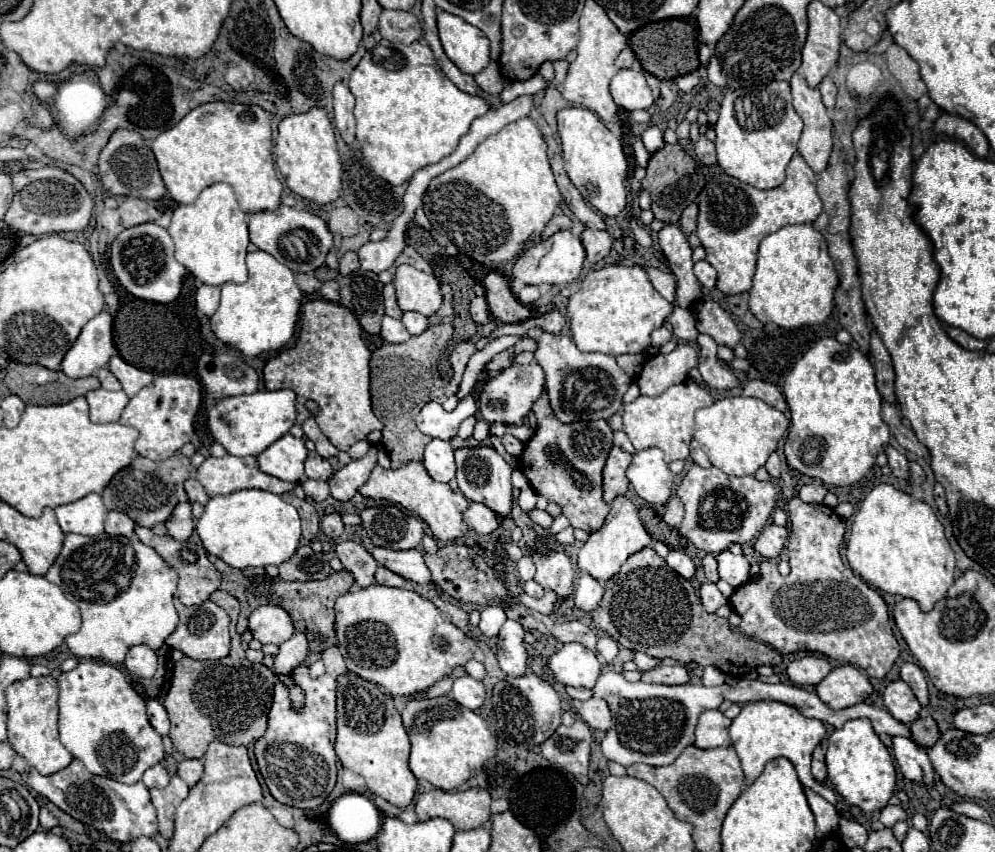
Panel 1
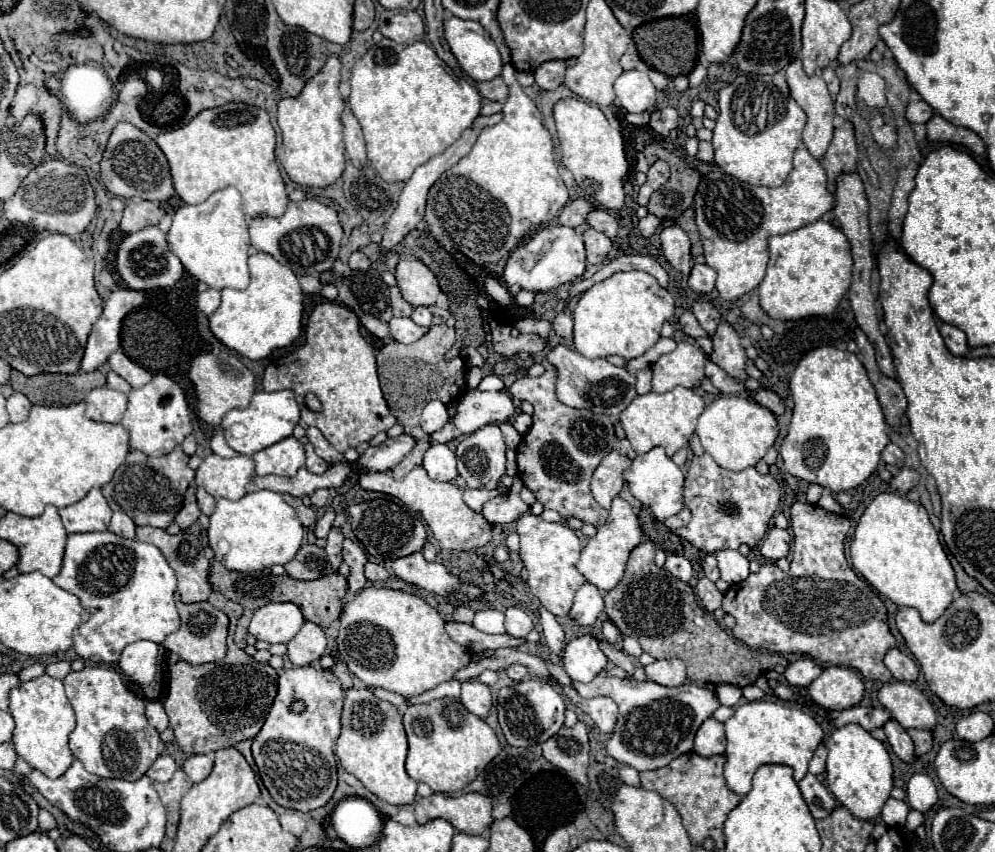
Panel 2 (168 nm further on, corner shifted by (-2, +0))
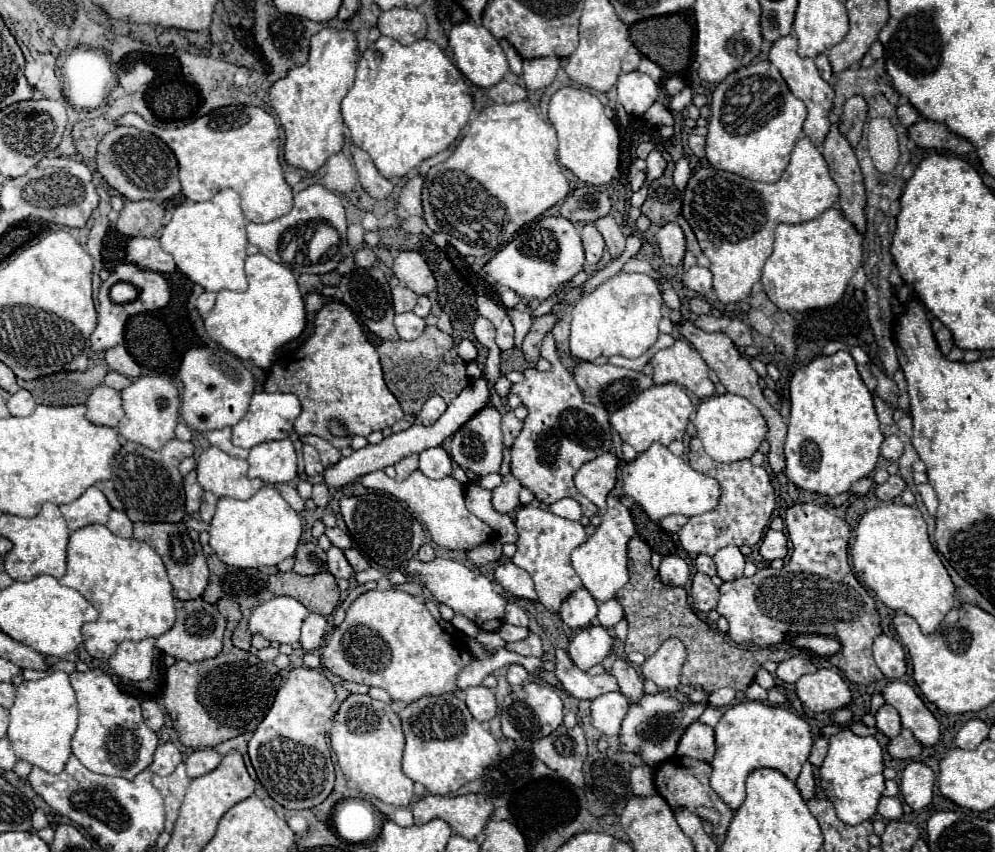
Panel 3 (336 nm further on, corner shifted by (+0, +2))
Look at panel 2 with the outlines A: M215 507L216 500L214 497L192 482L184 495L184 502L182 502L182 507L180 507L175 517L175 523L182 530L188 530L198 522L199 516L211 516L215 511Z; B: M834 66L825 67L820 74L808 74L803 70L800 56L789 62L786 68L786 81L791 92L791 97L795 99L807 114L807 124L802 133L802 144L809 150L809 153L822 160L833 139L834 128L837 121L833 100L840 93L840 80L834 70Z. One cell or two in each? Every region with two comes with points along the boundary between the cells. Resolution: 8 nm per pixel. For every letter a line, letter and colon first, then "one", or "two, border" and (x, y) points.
A: two, border (196, 486), (196, 502), (202, 514)
B: two, border (820, 73), (828, 88), (828, 93), (833, 98)

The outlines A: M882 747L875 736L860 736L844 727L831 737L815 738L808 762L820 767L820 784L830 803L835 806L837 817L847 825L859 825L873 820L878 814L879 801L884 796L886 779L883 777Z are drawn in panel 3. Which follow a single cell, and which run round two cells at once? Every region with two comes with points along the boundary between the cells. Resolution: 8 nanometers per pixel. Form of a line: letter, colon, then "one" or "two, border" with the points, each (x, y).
A: two, border (828, 737), (827, 751), (820, 766)

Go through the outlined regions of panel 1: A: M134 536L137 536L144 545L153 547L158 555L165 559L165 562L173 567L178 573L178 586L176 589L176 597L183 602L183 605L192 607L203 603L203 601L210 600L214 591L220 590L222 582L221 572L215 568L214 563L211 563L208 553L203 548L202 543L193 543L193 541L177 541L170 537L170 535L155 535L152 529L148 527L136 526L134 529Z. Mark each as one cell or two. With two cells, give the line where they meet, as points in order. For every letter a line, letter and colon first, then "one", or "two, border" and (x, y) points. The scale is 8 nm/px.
A: one

